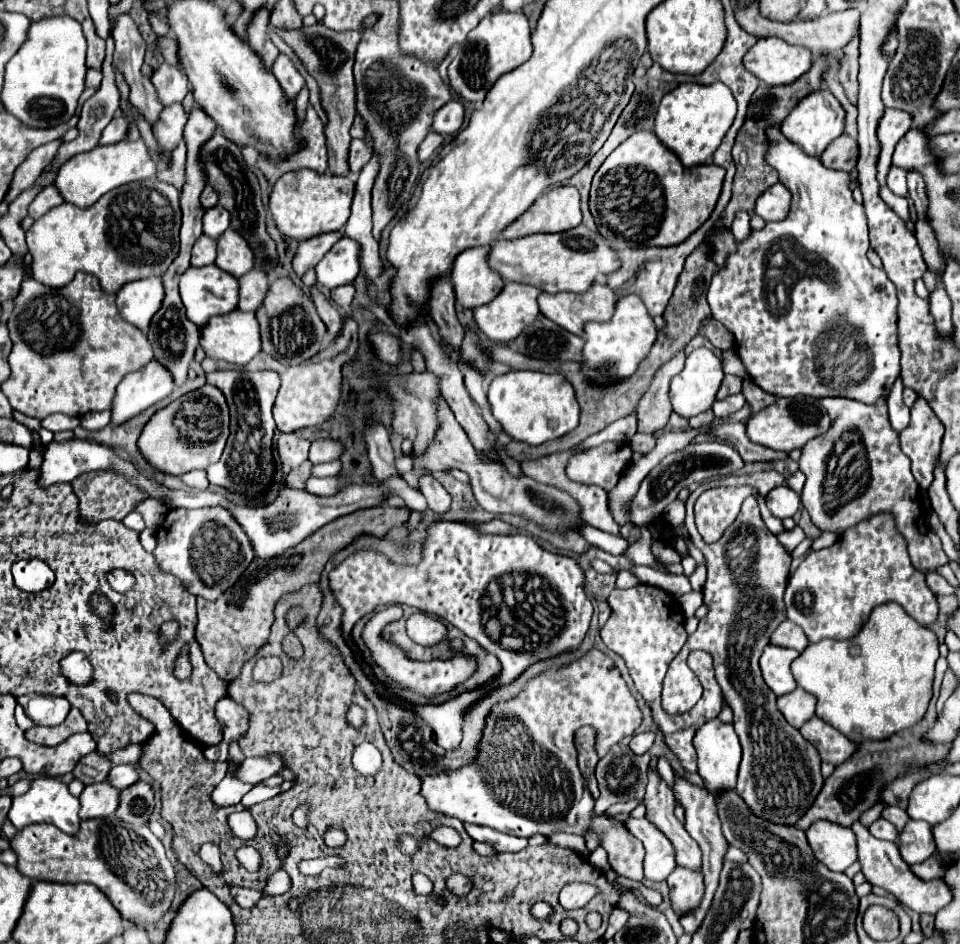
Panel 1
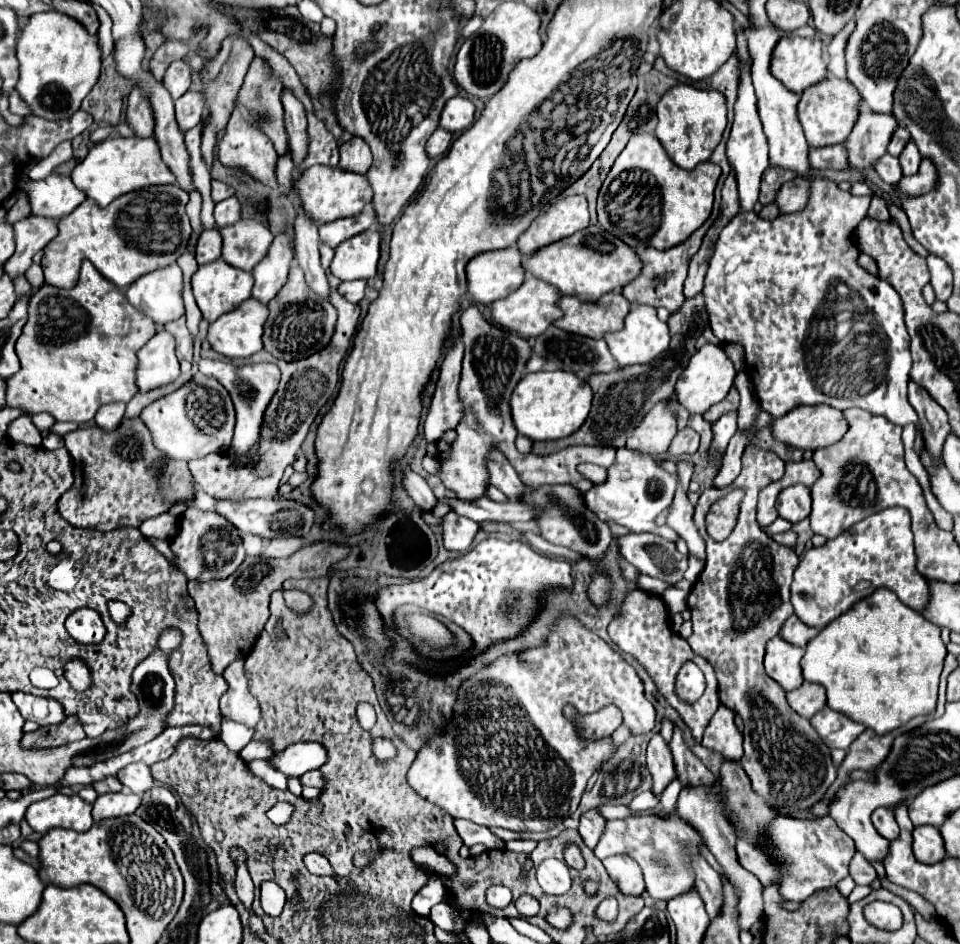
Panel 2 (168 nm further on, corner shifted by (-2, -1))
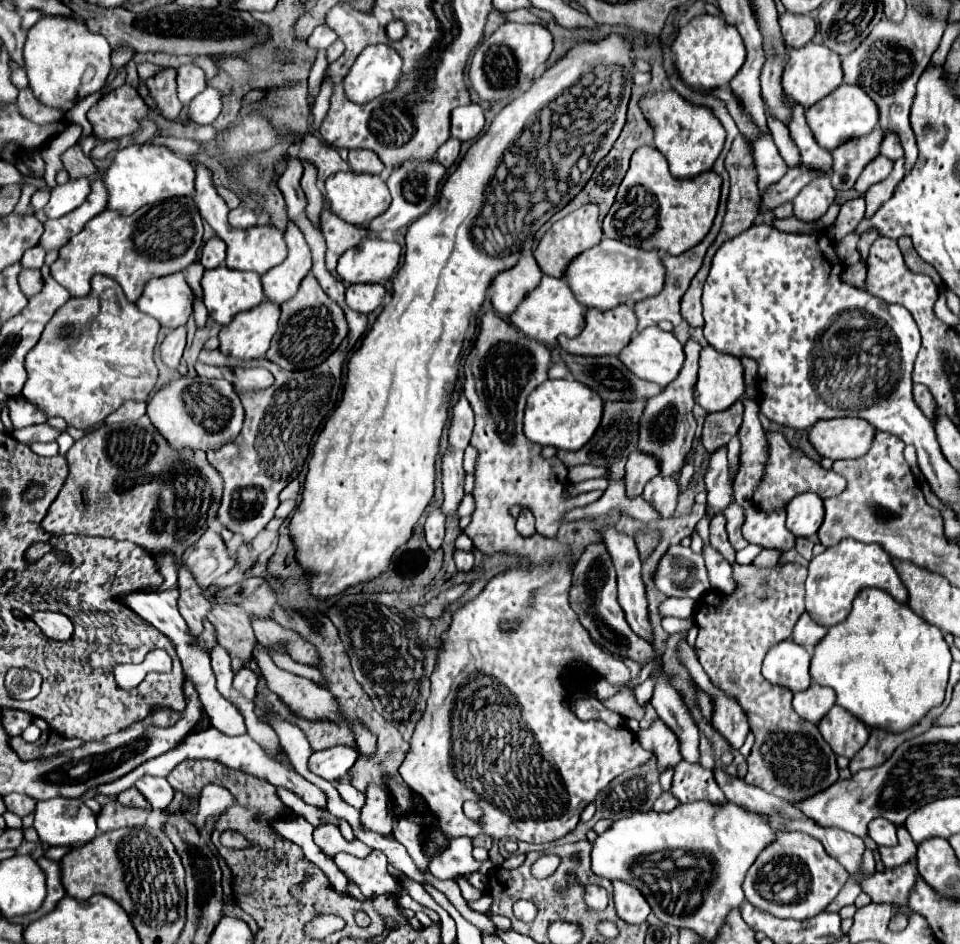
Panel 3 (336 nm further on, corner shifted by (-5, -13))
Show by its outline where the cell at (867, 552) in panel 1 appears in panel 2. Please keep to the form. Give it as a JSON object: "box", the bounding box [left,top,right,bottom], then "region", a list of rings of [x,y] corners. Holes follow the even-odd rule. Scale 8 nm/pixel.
{"box":[792,508,928,630],"region":[[[902,508],[872,514],[870,518],[846,528],[846,532],[828,540],[824,546],[810,548],[794,572],[792,606],[802,622],[822,630],[880,586],[892,590],[906,606],[918,612],[926,606],[928,580],[916,570],[910,514]],[[910,560],[914,562],[914,568],[910,566]]]}

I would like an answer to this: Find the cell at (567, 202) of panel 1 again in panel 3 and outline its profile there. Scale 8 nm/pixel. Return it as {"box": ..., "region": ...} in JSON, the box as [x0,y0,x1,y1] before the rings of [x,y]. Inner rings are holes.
{"box":[533,204,603,278],"region":[[[585,204],[581,206],[579,210],[571,212],[569,216],[557,220],[551,230],[541,238],[541,242],[537,244],[533,256],[541,268],[541,272],[545,276],[557,276],[561,278],[561,274],[565,272],[567,264],[577,256],[581,254],[583,250],[595,246],[599,240],[601,240],[603,232],[601,232],[601,222],[599,222],[599,210],[595,204]]]}

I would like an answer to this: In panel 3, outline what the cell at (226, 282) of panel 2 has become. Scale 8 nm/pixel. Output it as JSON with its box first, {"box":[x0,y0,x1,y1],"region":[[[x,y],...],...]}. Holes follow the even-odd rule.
{"box":[201,264,265,326],"region":[[[225,264],[221,268],[205,270],[201,286],[203,286],[203,302],[205,302],[207,310],[209,310],[209,318],[215,320],[221,326],[229,324],[235,318],[235,314],[251,310],[251,308],[255,308],[257,304],[261,304],[265,300],[265,294],[263,294],[263,288],[261,288],[261,276],[259,274],[231,270]]]}

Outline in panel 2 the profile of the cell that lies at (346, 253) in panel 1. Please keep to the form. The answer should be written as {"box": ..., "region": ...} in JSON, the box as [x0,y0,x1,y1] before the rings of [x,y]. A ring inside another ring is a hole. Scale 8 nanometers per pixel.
{"box":[330,228,382,280],"region":[[[370,228],[354,238],[348,238],[336,248],[330,270],[340,280],[368,280],[376,276],[376,266],[380,258],[382,234]]]}

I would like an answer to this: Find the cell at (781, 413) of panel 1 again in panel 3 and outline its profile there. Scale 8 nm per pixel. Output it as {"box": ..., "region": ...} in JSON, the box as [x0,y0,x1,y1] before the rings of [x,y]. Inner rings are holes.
{"box":[809,418,875,458],"region":[[[831,418],[815,422],[809,442],[823,458],[859,458],[869,450],[873,434],[875,428],[861,418]]]}

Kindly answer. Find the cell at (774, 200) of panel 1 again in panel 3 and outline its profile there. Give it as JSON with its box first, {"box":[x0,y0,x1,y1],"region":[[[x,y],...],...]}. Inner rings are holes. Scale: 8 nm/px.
{"box":[793,176,835,222],"region":[[[819,176],[807,184],[793,200],[793,216],[803,222],[819,220],[835,200],[835,188],[829,176]]]}

